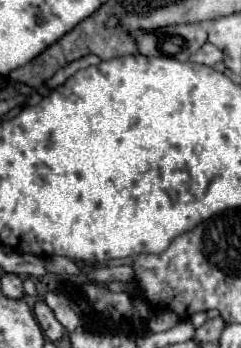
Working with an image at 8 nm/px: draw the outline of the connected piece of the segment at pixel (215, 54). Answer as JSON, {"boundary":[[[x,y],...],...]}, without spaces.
{"boundary":[[[204,43],[192,57],[192,63],[202,63],[202,65],[214,65],[218,61],[222,61],[222,53],[218,51],[218,47],[214,47],[212,43]]]}

